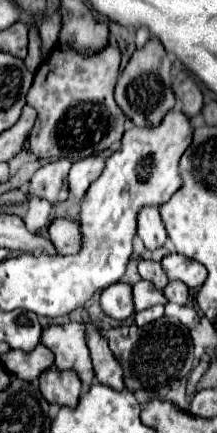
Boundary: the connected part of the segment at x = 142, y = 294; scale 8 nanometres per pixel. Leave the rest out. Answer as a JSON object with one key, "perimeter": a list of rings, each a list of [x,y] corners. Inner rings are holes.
{"perimeter":[[[141,280],[133,286],[133,306],[135,306],[135,312],[141,312],[145,308],[151,308],[155,304],[167,304],[167,298],[147,280]]]}

